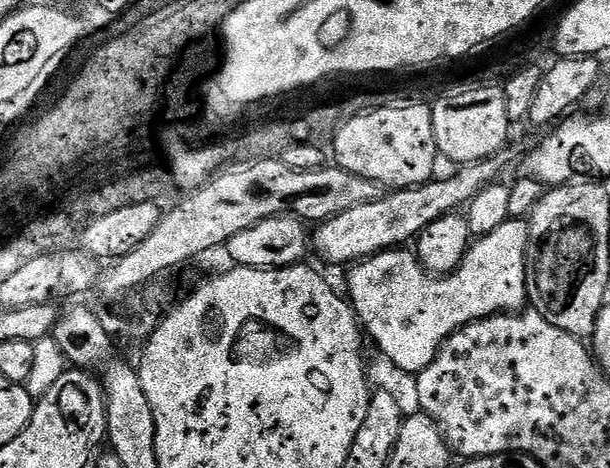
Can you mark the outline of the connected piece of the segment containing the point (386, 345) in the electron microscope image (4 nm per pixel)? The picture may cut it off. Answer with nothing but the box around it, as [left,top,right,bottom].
[347,218,529,376]

